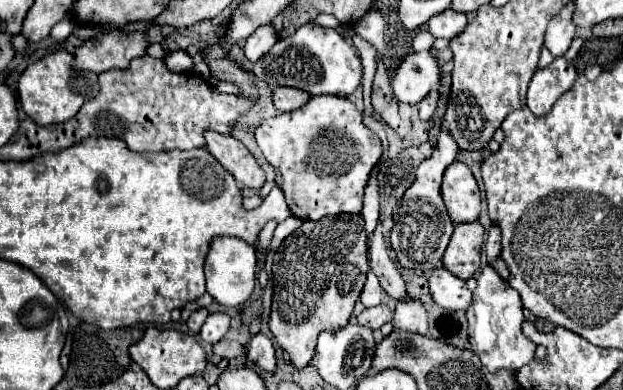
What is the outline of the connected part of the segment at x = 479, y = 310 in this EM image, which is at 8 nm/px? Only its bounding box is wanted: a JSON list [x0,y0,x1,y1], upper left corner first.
[468,265,536,371]

